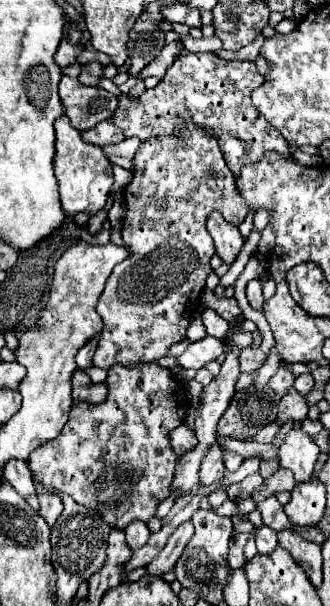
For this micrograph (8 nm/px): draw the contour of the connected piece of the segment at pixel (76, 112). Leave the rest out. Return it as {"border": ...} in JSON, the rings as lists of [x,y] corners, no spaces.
{"border":[[[60,78],[60,100],[64,114],[70,118],[70,124],[84,132],[94,128],[98,122],[108,120],[118,106],[118,98],[102,88],[88,88],[78,82],[78,78]]]}

